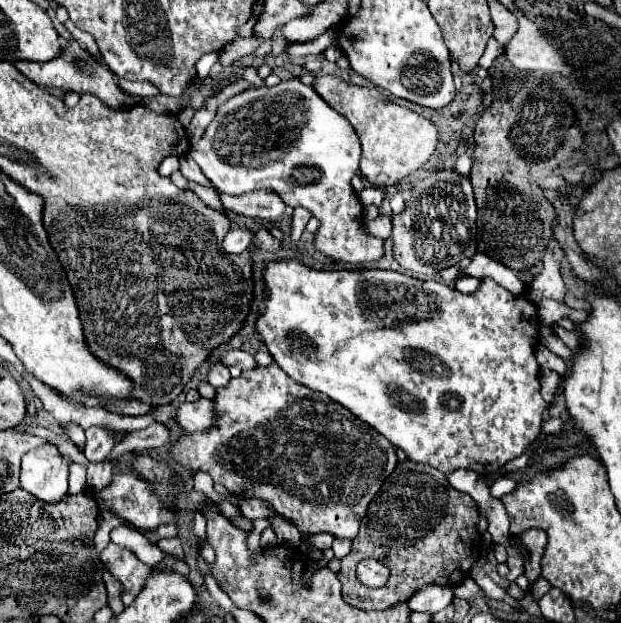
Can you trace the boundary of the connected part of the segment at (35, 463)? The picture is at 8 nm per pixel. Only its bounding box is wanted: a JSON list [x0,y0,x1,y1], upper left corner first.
[20,443,70,503]

